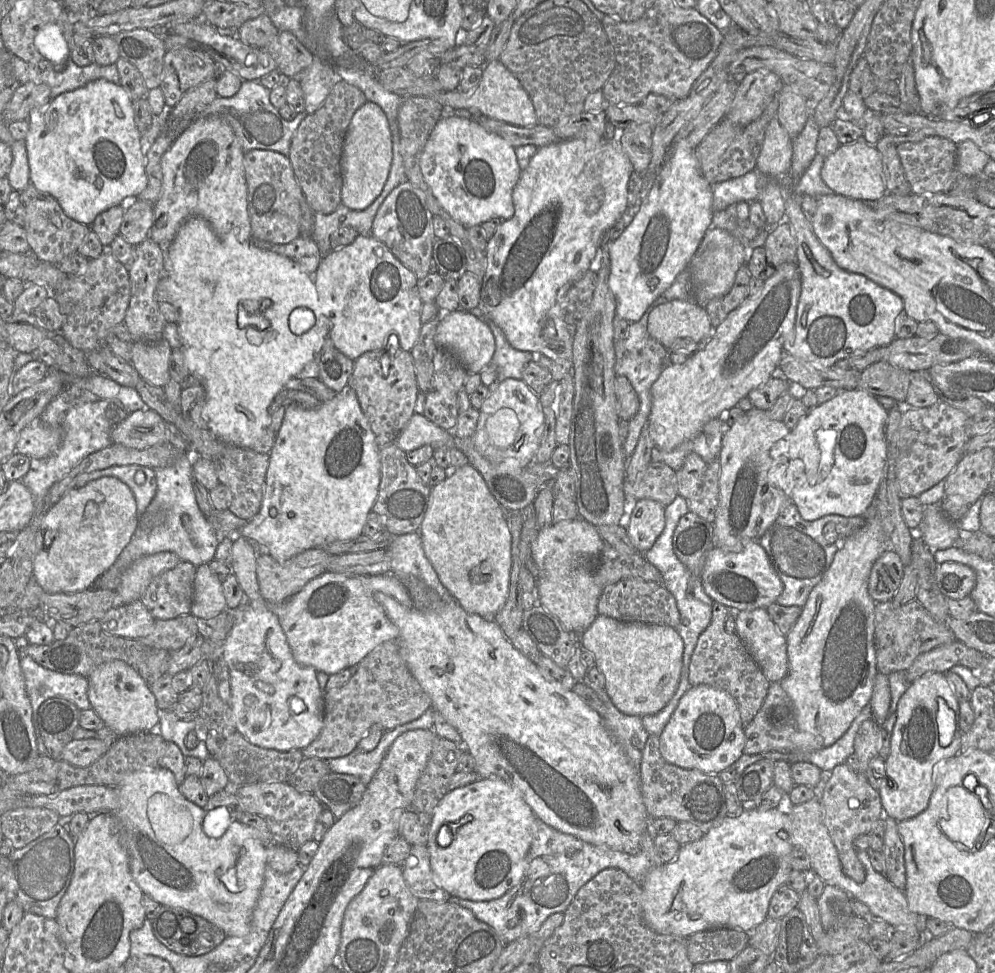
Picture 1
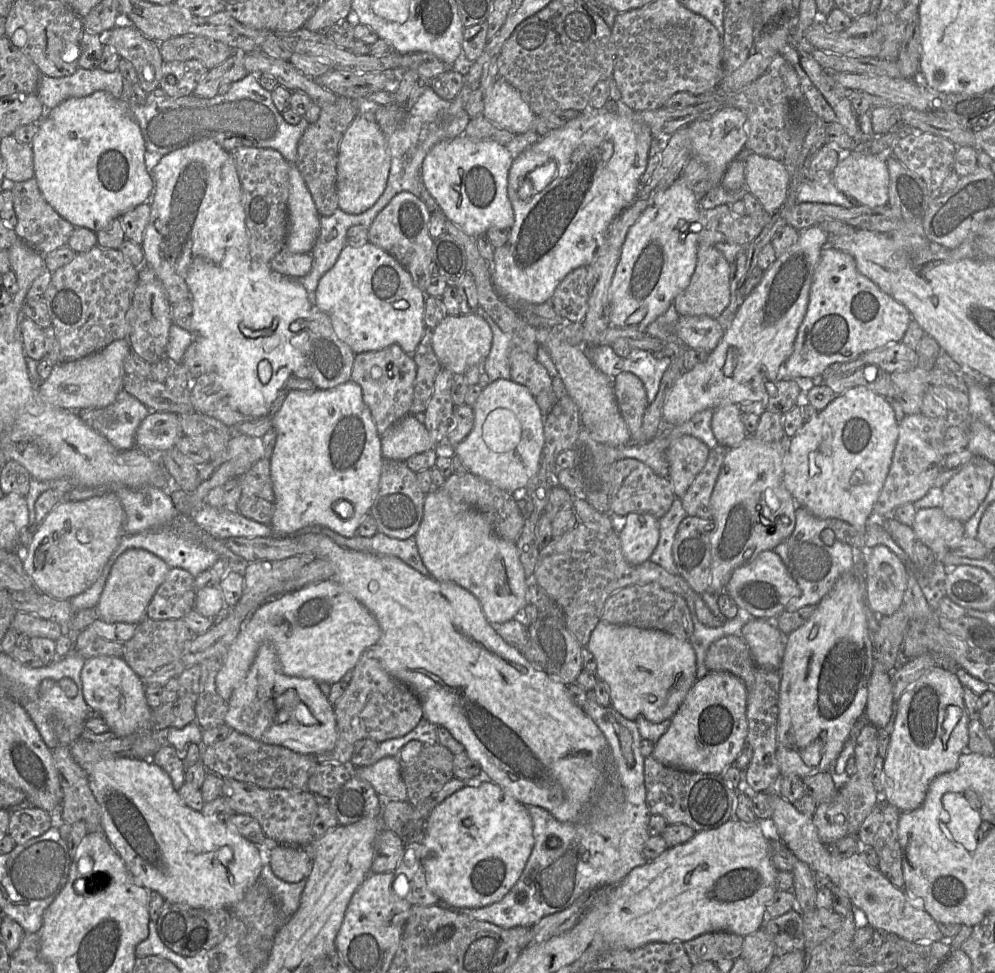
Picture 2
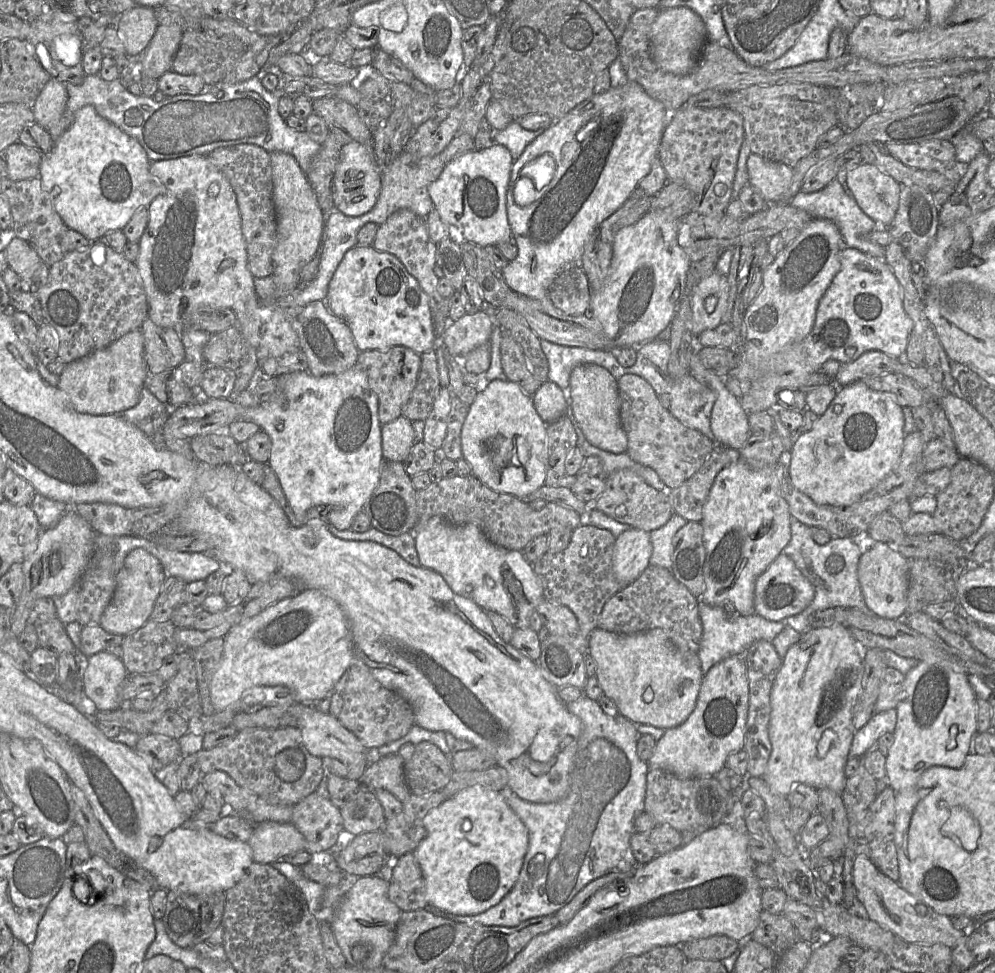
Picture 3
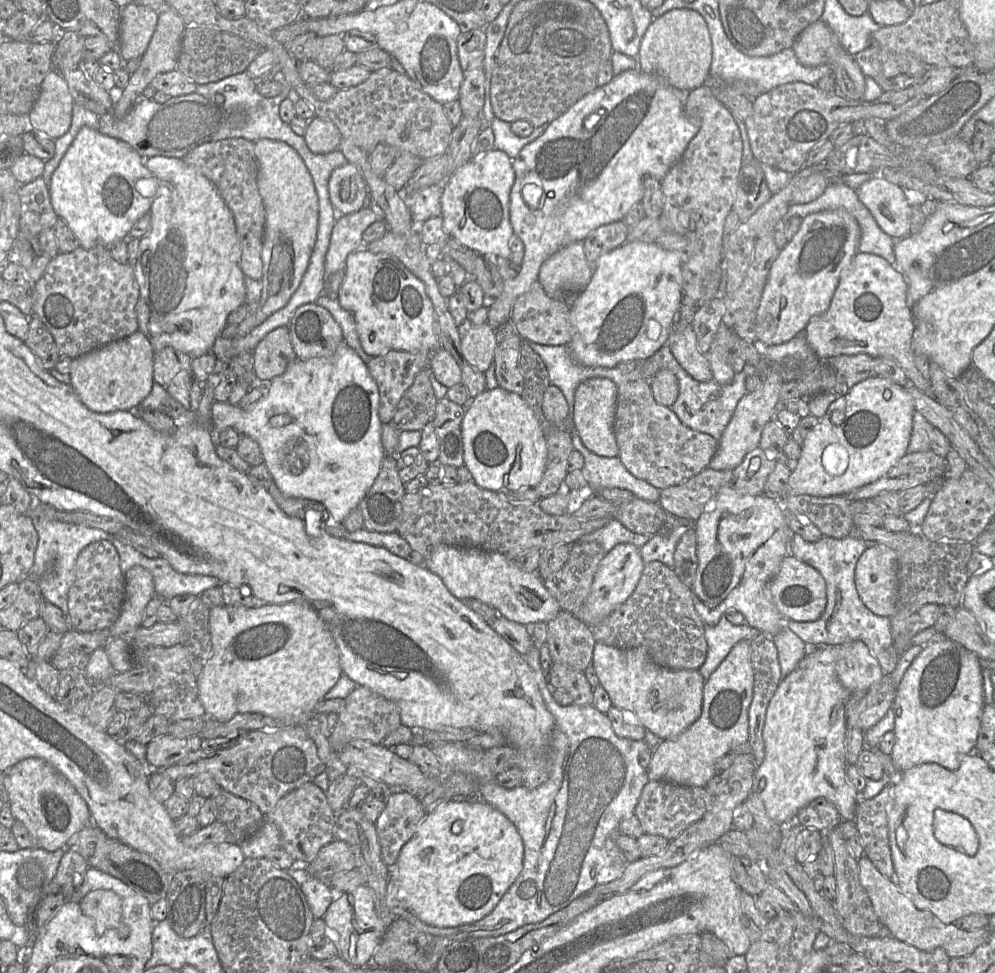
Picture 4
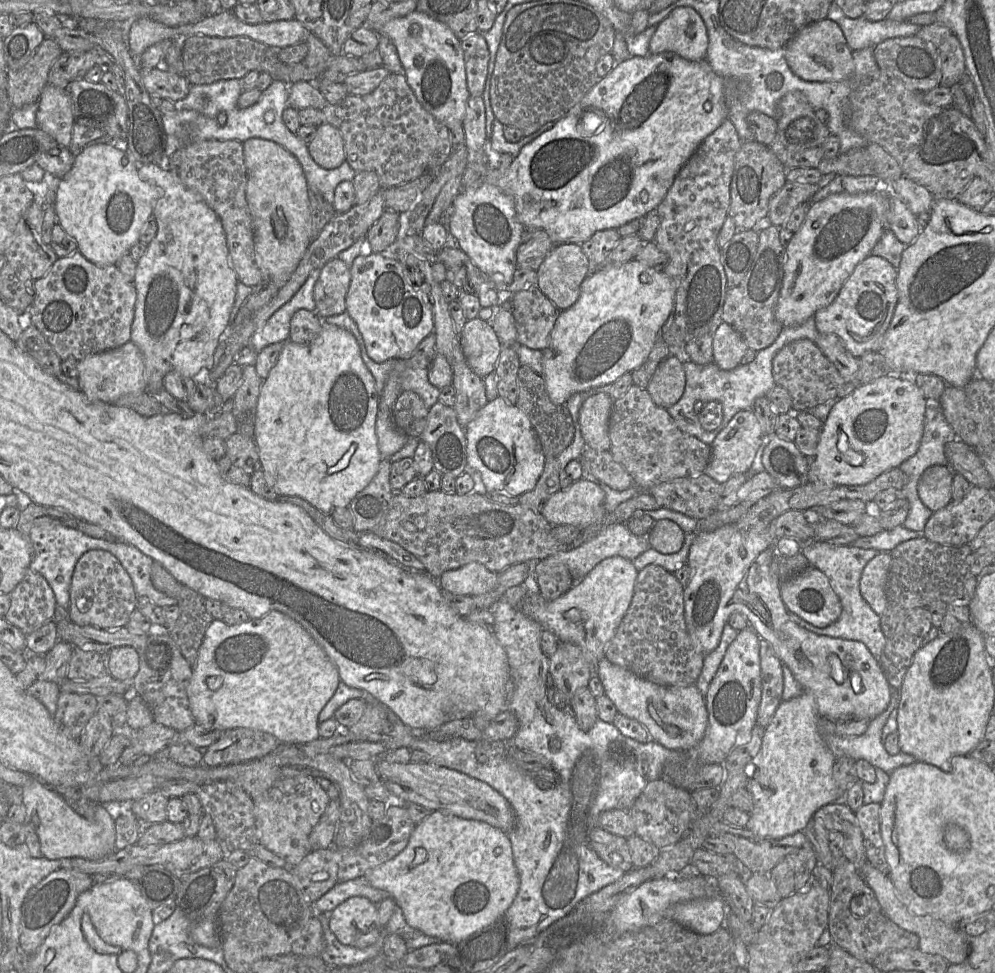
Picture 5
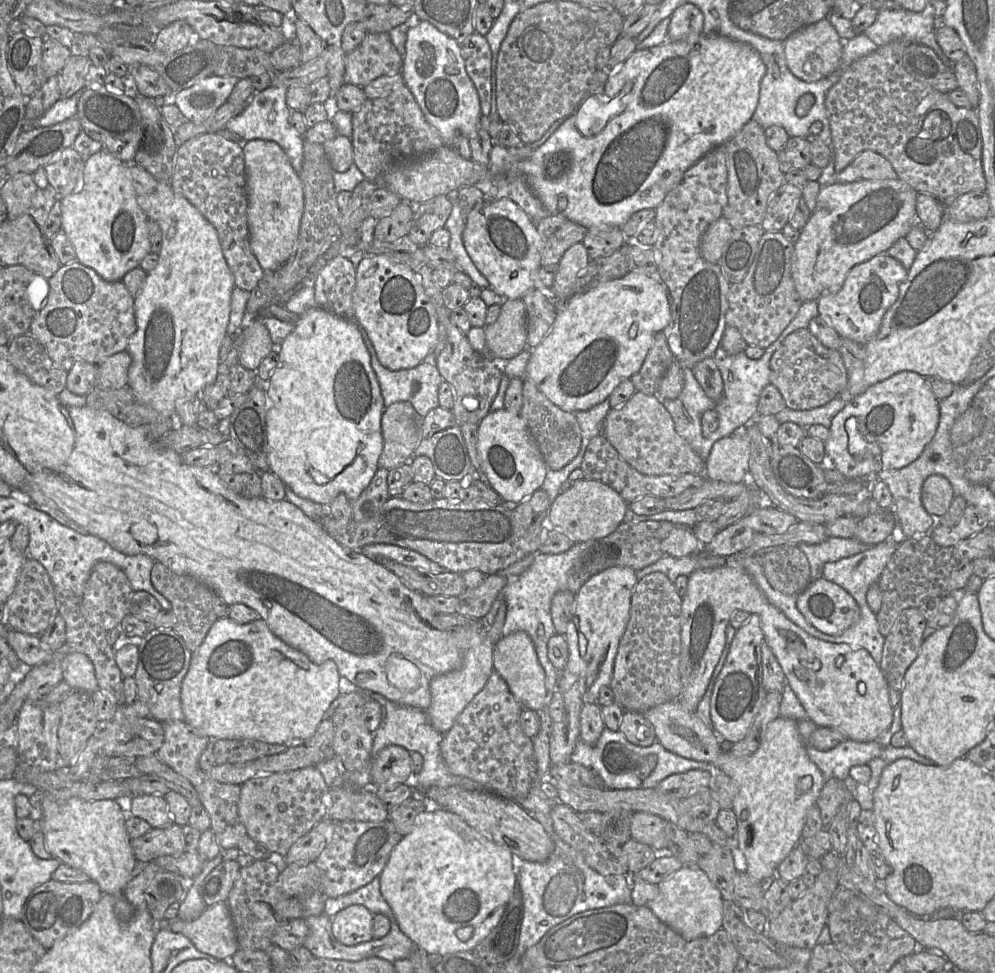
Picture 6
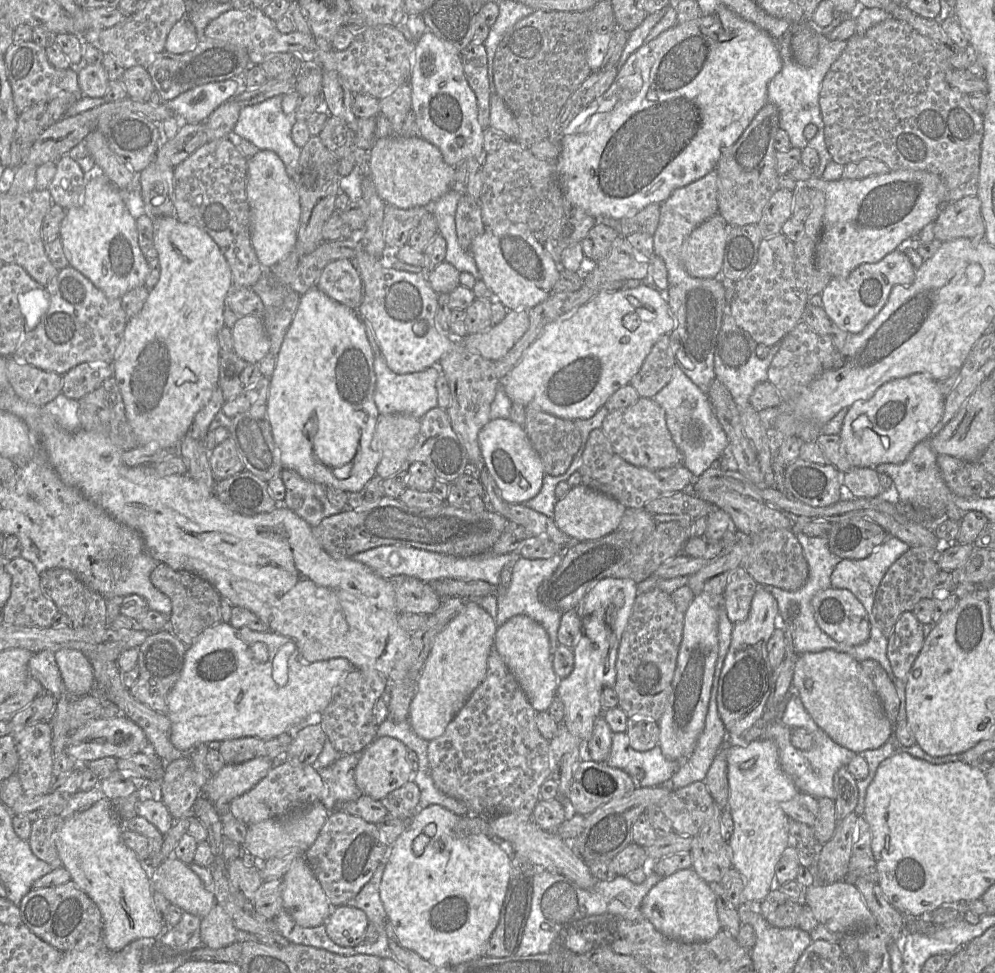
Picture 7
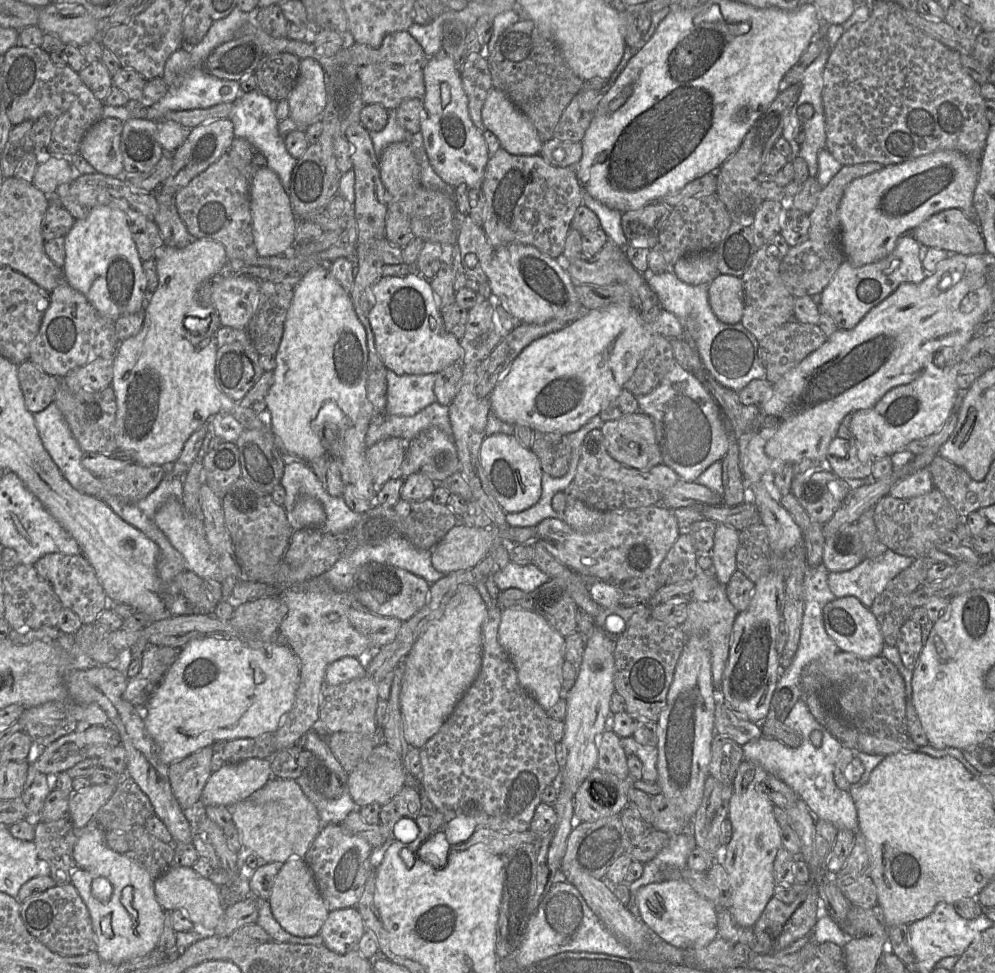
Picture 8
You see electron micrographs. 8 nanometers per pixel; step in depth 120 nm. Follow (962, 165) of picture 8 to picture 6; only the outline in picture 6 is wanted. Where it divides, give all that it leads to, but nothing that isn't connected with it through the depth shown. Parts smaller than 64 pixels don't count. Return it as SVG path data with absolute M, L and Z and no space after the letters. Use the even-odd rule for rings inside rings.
M859 179L821 186L814 211L794 243L791 276L803 302L839 291L850 269L885 252L918 224L918 192L897 179Z

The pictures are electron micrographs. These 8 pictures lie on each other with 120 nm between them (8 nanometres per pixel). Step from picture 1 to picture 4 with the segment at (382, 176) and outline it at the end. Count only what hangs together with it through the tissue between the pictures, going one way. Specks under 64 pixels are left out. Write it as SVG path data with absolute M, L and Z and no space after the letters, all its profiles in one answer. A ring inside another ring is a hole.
M349 162L333 170L328 188L331 204L341 216L358 212L369 197L363 174Z

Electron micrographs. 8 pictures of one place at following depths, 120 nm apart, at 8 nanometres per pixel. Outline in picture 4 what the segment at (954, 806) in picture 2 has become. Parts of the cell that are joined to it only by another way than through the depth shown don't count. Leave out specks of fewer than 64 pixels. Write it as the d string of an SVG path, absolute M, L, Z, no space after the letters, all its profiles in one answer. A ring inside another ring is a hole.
M935 809L934 836L941 844L952 847L969 856L976 854L979 839L970 821L960 814Z

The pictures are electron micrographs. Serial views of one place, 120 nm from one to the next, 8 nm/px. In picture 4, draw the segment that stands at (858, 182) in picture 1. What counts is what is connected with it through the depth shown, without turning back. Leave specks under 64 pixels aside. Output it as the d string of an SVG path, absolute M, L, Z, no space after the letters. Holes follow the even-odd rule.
M874 176L855 192L885 233L894 239L910 234L911 205L902 187L884 177Z

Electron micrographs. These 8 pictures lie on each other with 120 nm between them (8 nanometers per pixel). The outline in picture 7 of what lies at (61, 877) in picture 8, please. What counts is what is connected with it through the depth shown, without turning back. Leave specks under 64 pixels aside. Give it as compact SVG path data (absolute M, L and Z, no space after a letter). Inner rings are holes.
M60 815L37 819L32 822L32 831L28 840L33 854L48 863L53 870L63 866L55 843L62 823L63 818Z

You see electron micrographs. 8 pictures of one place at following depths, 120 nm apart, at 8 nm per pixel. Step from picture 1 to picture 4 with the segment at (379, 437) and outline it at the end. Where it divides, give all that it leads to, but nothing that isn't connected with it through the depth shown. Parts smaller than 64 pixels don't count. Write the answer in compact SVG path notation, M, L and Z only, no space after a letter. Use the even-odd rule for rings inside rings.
M391 350L366 364L379 392L378 416L382 423L390 423L405 391L416 375L429 366L428 351L409 352Z

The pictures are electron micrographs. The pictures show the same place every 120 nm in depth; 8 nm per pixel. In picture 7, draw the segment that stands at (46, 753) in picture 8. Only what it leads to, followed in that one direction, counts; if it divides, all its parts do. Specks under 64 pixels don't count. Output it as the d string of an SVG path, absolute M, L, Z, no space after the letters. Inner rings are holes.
M127 717L98 718L79 727L68 739L66 753L76 763L86 764L104 757L122 758L142 753L148 746L148 739L140 726Z

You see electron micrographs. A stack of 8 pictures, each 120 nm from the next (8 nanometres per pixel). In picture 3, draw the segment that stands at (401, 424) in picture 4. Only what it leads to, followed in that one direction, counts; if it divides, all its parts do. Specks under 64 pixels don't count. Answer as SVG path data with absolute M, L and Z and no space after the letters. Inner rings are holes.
M435 349L423 352L415 388L402 409L402 415L411 422L427 418L441 385Z

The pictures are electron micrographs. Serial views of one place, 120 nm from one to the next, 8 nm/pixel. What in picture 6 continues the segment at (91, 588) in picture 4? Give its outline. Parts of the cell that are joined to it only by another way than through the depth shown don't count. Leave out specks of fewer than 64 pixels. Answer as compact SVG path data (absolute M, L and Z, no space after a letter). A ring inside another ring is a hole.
M98 562L81 597L83 616L89 624L110 631L129 614L132 592L129 580L117 566L110 562Z

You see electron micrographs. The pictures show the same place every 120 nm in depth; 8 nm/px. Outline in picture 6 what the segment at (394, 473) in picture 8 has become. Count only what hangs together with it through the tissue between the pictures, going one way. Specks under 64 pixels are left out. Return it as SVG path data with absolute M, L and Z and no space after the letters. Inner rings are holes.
M395 402L386 407L381 418L383 451L378 466L390 470L410 458L421 440L421 419L410 402Z

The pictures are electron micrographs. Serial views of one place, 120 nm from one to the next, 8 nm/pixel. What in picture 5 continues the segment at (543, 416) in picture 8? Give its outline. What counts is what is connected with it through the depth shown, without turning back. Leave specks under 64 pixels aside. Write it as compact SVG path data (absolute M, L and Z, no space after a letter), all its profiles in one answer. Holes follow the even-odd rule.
M633 259L619 266L607 269L592 269L587 278L580 287L580 294L577 301L569 308L562 310L556 320L554 328L550 334L550 343L543 351L543 372L542 376L545 381L546 389L550 400L554 404L565 404L568 398L577 392L586 391L600 386L612 384L617 381L623 374L632 373L640 367L646 360L652 350L656 340L661 336L662 325L673 313L675 304L675 283L662 270L648 267L637 260Z

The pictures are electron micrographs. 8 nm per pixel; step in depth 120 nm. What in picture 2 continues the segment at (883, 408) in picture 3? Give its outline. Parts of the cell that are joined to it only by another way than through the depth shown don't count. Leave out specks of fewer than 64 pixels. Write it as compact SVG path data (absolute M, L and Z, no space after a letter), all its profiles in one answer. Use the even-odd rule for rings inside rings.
M864 386L852 387L837 395L823 410L791 437L782 464L783 484L797 505L818 518L837 518L865 533L865 524L889 472L899 435L899 423L888 400Z

